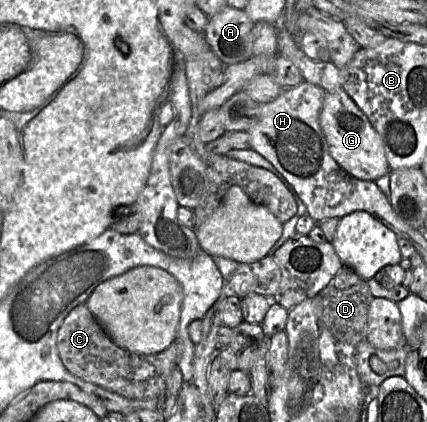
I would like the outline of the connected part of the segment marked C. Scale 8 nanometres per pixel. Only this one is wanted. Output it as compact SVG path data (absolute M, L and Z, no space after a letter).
M86 304L74 307L58 330L57 350L65 368L74 376L106 388L133 400L158 399L167 387L167 378L178 367L178 348L175 343L157 354L136 354L118 346L104 331Z

